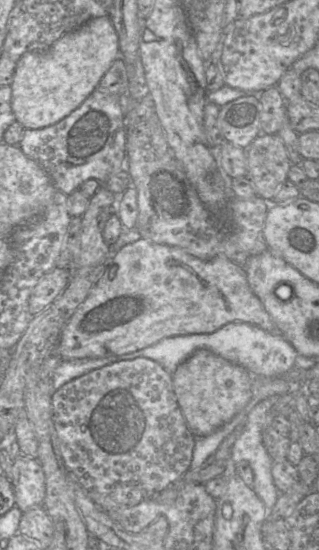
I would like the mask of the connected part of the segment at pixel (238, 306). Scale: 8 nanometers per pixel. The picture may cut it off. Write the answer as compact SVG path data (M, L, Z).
M138 238L110 256L106 270L64 326L56 352L61 360L120 356L172 336L213 333L230 322L244 322L277 332L275 323L251 290L243 265L224 255L201 260L182 248Z

